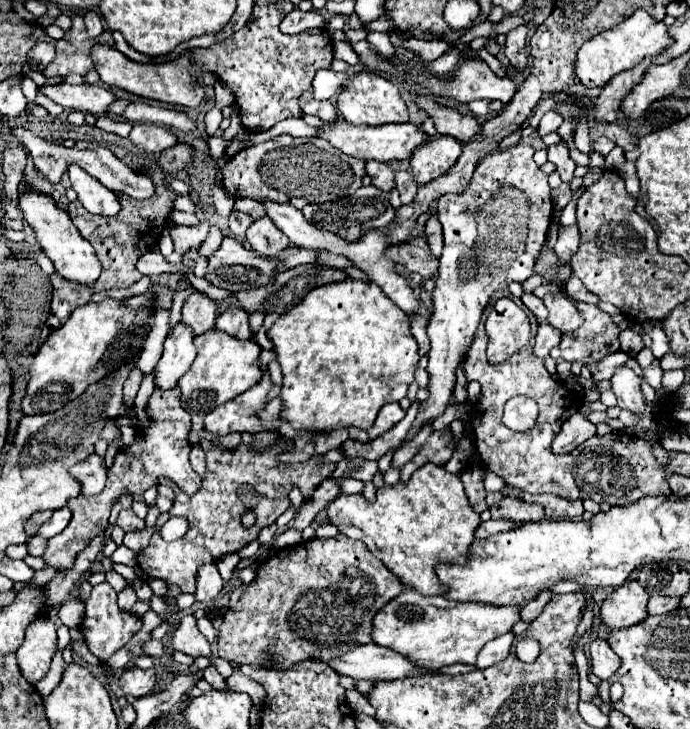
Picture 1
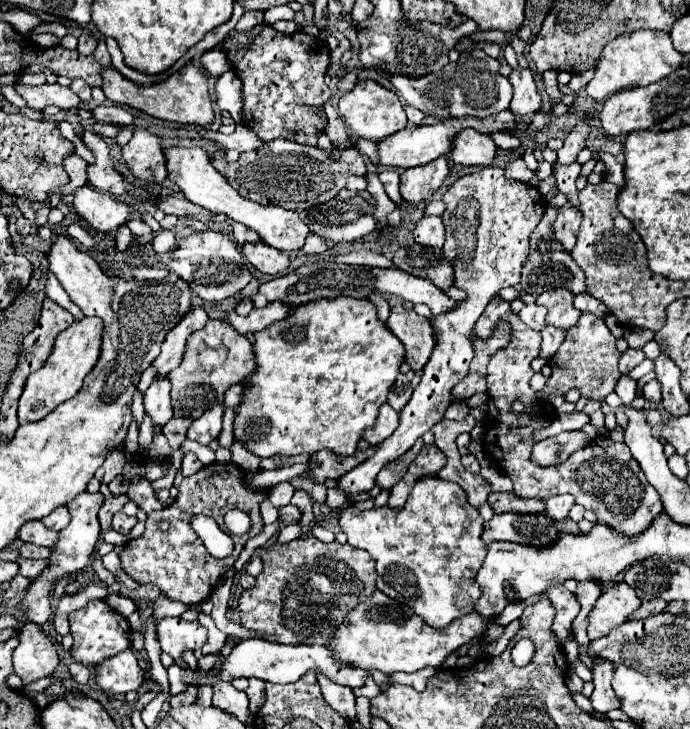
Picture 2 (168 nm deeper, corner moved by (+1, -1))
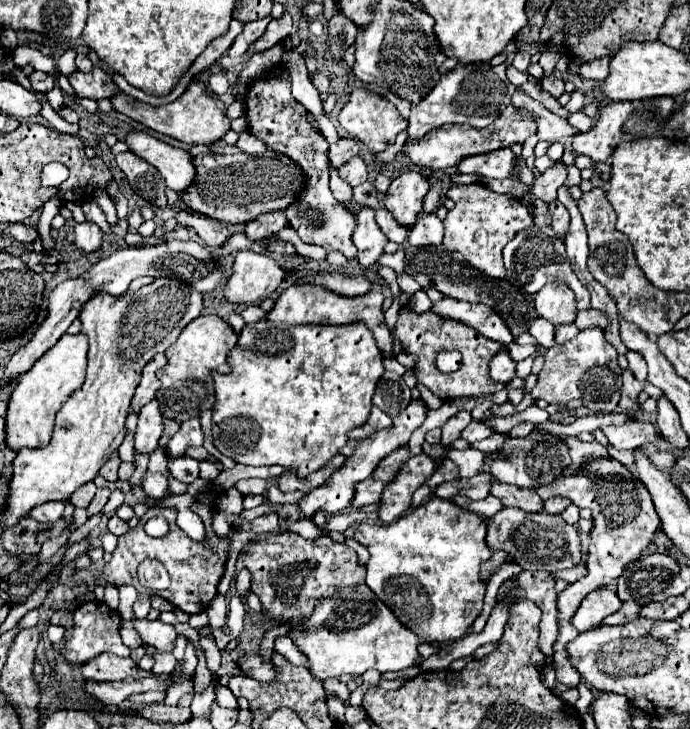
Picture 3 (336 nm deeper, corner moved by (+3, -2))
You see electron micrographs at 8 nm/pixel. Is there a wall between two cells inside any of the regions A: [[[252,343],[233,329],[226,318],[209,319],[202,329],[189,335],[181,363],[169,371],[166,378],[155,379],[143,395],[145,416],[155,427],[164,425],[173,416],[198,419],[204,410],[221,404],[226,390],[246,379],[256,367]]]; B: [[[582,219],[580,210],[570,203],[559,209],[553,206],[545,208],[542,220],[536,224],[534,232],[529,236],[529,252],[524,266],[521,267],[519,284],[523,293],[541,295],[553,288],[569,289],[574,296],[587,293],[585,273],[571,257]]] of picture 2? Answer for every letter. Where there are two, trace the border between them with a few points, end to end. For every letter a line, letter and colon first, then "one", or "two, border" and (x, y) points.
A: two, border (166, 377), (170, 383), (169, 394), (173, 415)
B: two, border (559, 209), (552, 223), (553, 235), (570, 252)

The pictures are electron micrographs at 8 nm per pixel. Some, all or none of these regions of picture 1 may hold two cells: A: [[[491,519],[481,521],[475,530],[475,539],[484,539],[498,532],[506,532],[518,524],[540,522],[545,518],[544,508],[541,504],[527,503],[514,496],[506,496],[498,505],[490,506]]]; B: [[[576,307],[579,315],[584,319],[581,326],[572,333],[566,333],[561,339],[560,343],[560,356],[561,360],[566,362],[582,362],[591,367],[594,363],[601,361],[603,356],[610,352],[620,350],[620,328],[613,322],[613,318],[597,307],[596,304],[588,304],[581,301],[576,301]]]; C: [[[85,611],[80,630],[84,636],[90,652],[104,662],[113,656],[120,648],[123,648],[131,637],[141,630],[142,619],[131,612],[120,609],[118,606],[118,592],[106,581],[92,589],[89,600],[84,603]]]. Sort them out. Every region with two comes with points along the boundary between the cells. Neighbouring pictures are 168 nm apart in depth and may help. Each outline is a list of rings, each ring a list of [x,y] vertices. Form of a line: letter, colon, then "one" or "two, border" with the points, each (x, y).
A: two, border (491, 519), (507, 519), (518, 523)
B: one
C: one

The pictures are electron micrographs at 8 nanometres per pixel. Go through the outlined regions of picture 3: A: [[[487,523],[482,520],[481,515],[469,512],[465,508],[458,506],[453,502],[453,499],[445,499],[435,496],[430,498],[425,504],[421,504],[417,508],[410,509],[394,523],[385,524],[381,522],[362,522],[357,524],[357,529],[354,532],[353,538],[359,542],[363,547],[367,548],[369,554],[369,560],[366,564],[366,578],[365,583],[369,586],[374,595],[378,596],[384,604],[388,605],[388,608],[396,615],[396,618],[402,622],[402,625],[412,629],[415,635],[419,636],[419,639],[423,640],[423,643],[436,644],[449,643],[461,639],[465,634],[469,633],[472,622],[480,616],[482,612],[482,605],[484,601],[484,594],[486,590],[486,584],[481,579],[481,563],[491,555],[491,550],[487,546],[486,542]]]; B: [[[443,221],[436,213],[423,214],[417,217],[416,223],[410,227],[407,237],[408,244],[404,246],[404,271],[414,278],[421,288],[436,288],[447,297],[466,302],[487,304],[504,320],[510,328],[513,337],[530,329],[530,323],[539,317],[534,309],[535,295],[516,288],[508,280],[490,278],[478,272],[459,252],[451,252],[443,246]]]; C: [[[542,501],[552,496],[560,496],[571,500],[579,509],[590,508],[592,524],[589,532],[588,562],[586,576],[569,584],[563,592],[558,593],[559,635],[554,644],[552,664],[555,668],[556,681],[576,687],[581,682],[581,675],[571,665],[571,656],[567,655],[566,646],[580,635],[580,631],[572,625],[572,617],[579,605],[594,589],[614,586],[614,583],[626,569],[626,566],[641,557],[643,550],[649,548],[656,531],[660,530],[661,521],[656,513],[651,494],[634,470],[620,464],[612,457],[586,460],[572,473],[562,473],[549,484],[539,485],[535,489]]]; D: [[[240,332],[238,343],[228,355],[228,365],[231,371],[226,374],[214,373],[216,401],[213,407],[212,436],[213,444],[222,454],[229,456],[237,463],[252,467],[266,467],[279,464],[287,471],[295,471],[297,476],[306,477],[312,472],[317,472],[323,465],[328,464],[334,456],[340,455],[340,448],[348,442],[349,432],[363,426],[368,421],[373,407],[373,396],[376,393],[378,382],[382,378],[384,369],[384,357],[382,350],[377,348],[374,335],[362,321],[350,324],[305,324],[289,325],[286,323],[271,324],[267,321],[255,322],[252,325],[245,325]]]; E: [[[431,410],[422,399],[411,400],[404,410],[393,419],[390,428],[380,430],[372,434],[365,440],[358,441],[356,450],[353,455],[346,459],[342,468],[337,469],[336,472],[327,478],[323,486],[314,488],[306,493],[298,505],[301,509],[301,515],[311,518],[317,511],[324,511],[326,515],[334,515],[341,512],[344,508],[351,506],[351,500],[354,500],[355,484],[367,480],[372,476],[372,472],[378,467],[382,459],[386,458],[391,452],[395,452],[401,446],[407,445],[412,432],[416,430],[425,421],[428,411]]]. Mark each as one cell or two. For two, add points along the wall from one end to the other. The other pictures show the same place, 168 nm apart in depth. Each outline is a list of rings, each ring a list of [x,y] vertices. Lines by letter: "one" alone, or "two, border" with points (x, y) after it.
A: one
B: two, border (442, 243), (421, 246), (408, 244)
C: one
D: one
E: one

